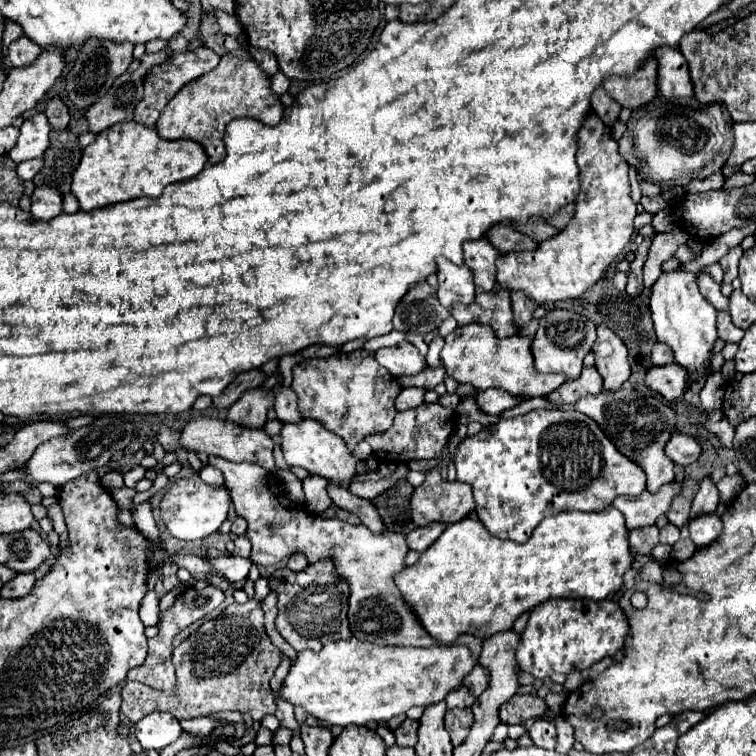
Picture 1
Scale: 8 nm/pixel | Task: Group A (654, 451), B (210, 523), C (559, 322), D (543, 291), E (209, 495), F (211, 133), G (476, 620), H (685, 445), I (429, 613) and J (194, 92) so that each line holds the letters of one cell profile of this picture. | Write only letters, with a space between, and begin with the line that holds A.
A
B E
C
D
F J
G I
H

